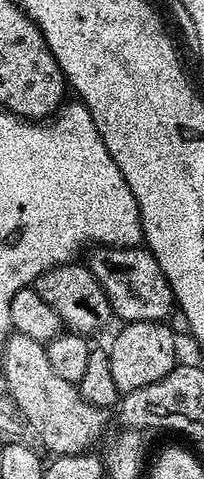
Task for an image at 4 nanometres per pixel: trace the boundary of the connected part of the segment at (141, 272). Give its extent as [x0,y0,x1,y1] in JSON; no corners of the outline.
[86,246,174,323]

